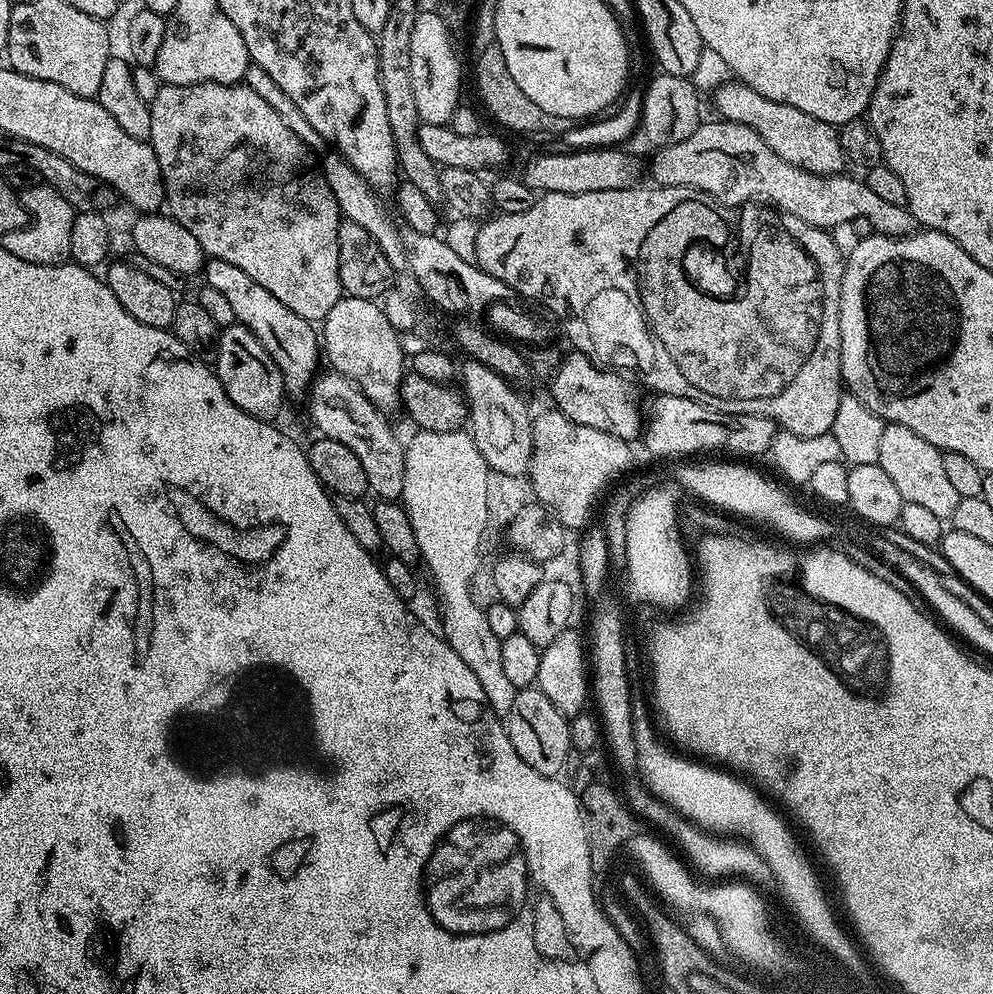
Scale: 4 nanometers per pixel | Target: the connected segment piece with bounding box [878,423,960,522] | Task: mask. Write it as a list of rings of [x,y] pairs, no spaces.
[[[885,423],[882,430],[882,446],[878,449],[878,464],[882,470],[898,486],[898,494],[902,494],[905,504],[915,502],[945,522],[951,521],[954,509],[958,507],[960,495],[950,483],[942,462],[944,452],[936,448],[926,438],[914,434],[910,426]]]

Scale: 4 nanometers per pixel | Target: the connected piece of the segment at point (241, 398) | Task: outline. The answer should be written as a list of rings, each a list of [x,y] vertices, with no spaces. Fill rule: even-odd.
[[[231,324],[229,328],[221,331],[214,371],[216,377],[222,382],[230,402],[246,410],[246,414],[259,420],[272,422],[277,419],[275,416],[283,410],[286,389],[282,374],[278,366],[274,366],[274,358],[266,354],[266,346],[262,346],[262,342],[258,342],[258,338],[250,334],[245,324]]]

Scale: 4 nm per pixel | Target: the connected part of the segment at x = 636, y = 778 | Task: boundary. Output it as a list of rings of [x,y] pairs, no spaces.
[[[632,741],[632,768],[624,768],[624,764],[614,764],[617,772],[617,788],[612,796],[616,796],[616,804],[627,812],[629,819],[638,826],[646,820],[652,824],[660,824],[664,832],[672,832],[680,844],[684,844],[684,852],[704,868],[704,872],[712,872],[712,876],[748,876],[748,880],[756,880],[756,884],[768,884],[768,871],[776,870],[768,864],[768,856],[752,844],[752,836],[744,836],[744,832],[728,832],[728,828],[708,828],[708,824],[700,824],[696,816],[688,816],[688,812],[680,812],[672,800],[664,800],[652,784],[648,784],[648,776],[644,776],[644,768],[640,768],[640,757]]]

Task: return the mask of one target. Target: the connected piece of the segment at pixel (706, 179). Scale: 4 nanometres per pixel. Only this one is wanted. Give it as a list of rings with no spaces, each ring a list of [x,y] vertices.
[[[713,119],[713,124],[702,122],[682,142],[674,142],[670,146],[659,149],[652,160],[652,176],[657,185],[662,188],[693,188],[699,192],[710,194],[717,202],[725,206],[743,206],[755,204],[785,212],[794,218],[802,218],[804,224],[825,230],[834,229],[843,223],[852,221],[857,217],[870,218],[875,235],[878,236],[911,236],[917,231],[918,225],[914,214],[906,206],[897,206],[877,198],[870,190],[870,186],[863,179],[855,180],[849,174],[835,176],[819,176],[810,174],[798,166],[790,166],[790,162],[782,162],[754,130],[745,124],[735,124],[729,120]]]

